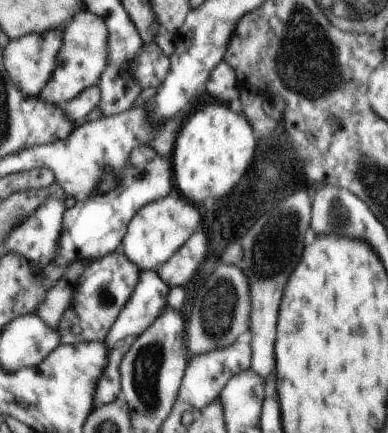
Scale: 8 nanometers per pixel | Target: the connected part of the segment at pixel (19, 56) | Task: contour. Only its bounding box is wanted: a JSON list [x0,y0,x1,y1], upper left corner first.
[3,28,63,97]

